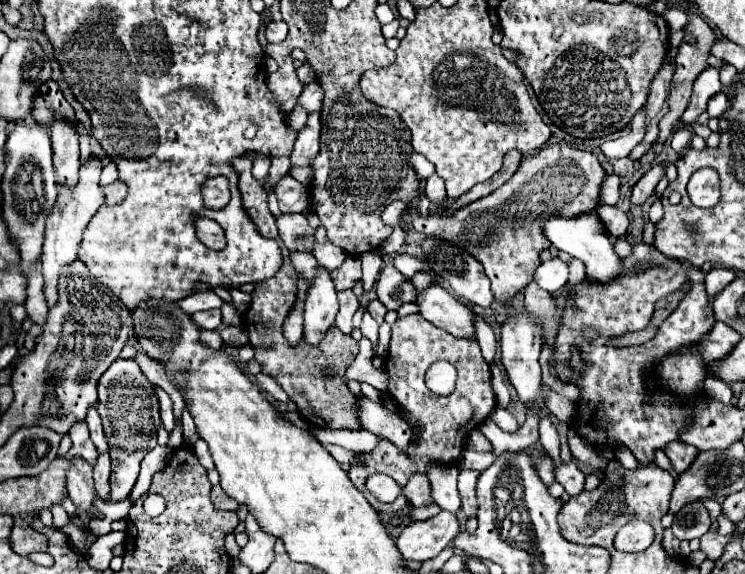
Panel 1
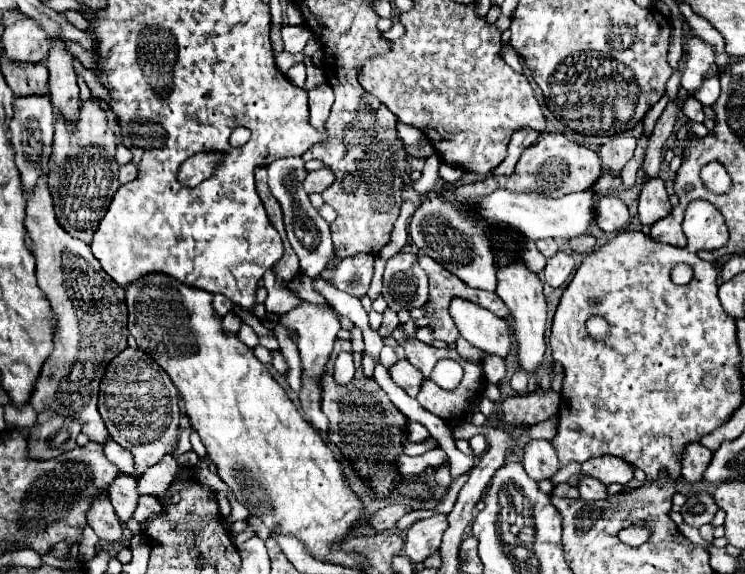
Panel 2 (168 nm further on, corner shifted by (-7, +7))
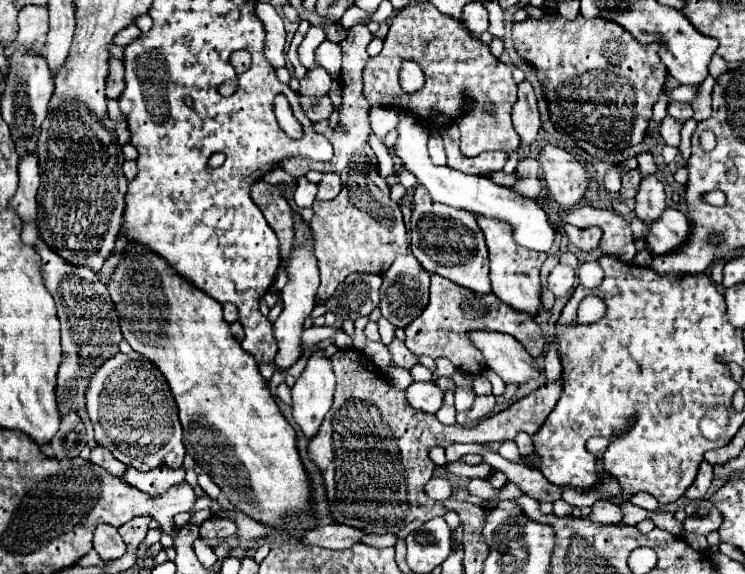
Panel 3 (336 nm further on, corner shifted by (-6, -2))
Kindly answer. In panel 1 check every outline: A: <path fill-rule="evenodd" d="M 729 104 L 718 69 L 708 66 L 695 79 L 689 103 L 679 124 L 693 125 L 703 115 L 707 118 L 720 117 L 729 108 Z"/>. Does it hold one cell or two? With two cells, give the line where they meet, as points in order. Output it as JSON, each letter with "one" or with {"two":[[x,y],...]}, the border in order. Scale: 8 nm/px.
{"A":{"two":[[724,90],[716,93],[707,102],[705,114]]}}

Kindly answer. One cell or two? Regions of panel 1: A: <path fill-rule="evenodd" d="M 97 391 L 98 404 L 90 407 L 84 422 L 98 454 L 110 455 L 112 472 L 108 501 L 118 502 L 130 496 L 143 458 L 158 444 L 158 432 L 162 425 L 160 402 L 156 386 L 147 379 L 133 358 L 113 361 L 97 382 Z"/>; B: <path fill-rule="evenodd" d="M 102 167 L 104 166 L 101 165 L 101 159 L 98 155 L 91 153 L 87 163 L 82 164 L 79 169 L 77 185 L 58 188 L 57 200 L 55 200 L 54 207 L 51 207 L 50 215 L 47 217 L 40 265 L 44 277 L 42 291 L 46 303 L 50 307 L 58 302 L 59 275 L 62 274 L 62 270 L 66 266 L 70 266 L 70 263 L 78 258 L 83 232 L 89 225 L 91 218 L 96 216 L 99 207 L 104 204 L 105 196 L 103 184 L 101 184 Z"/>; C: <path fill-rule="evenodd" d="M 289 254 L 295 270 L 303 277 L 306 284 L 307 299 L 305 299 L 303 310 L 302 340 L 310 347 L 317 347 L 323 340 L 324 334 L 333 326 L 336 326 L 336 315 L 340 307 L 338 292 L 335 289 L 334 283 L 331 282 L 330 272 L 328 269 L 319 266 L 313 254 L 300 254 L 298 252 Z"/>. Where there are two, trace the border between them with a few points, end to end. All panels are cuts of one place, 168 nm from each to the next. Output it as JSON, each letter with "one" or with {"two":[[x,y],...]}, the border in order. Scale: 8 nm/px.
{"A":{"two":[[98,404],[96,408],[104,437],[109,447],[108,453]]},"B":"one","C":{"two":[[320,266],[313,279],[308,292]]}}

